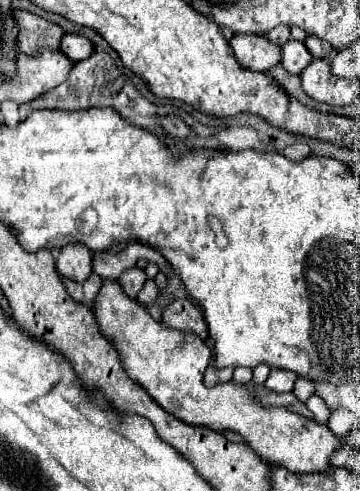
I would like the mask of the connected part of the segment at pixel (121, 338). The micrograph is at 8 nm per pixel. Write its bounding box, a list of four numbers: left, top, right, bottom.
[95,281,341,473]

